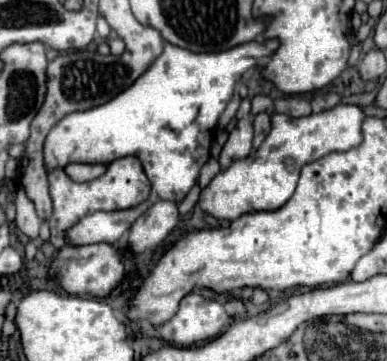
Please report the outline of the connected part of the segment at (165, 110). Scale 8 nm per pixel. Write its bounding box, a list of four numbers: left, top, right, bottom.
[44,38,280,244]

